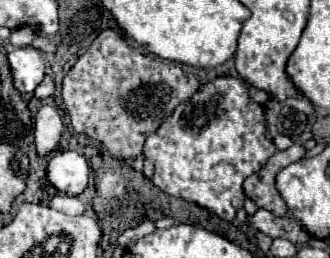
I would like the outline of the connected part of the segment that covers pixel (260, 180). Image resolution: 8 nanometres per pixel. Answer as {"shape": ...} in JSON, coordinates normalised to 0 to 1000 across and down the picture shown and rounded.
{"shape":[[[885,558],[867,581],[842,581],[788,667],[776,667],[739,698],[739,752],[752,767],[764,767],[782,806],[818,814],[830,837],[861,837],[873,806],[867,806],[855,760],[842,752],[842,736],[830,729],[830,698],[836,698],[836,674],[861,643],[903,628],[921,605],[921,589],[927,581],[909,558]]]}

